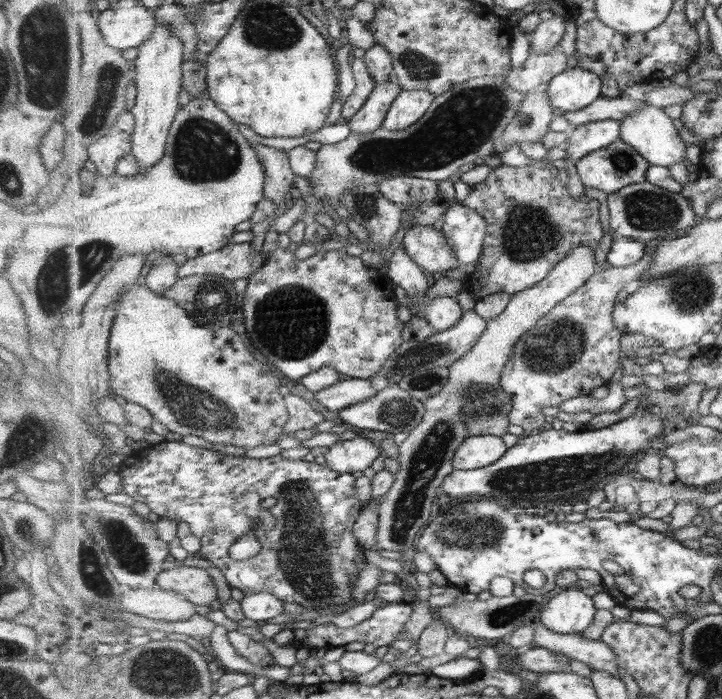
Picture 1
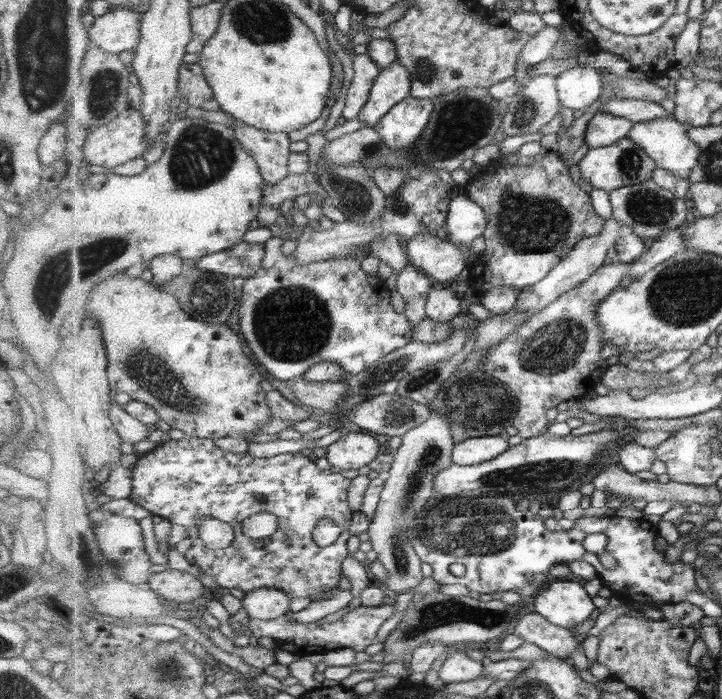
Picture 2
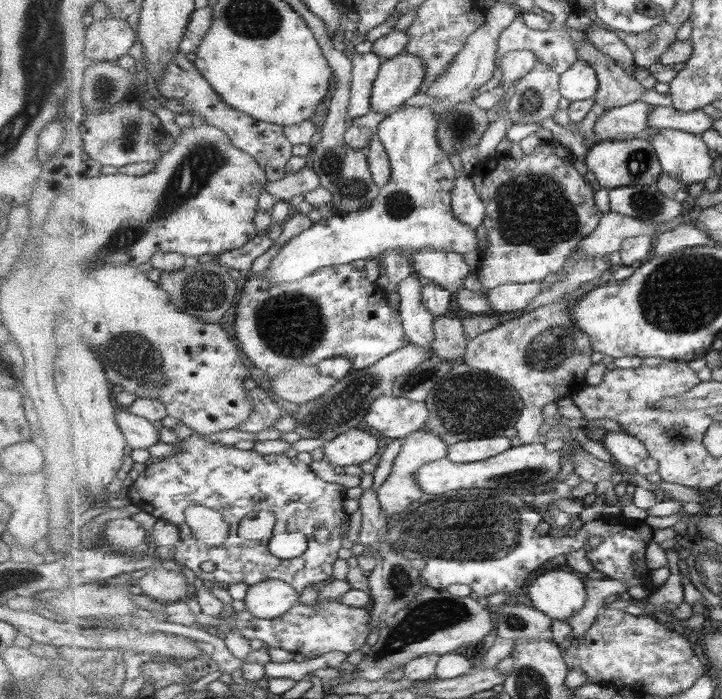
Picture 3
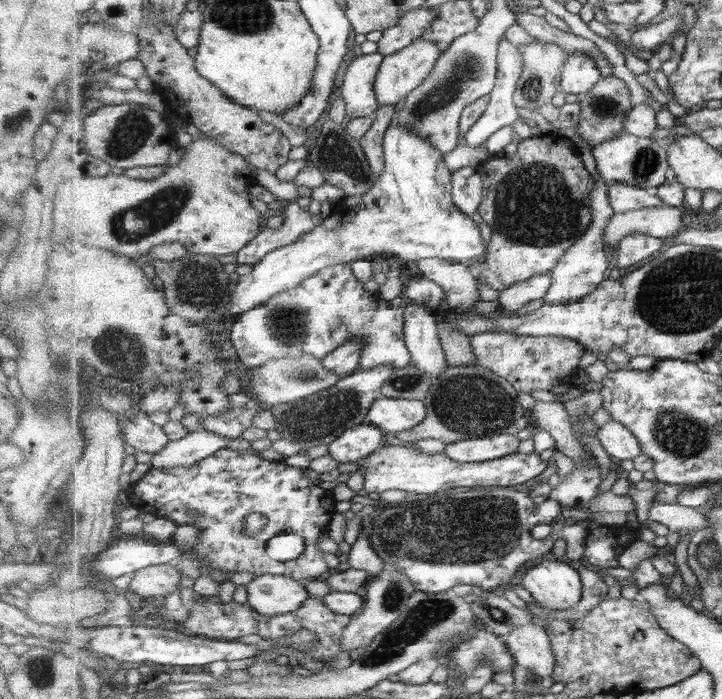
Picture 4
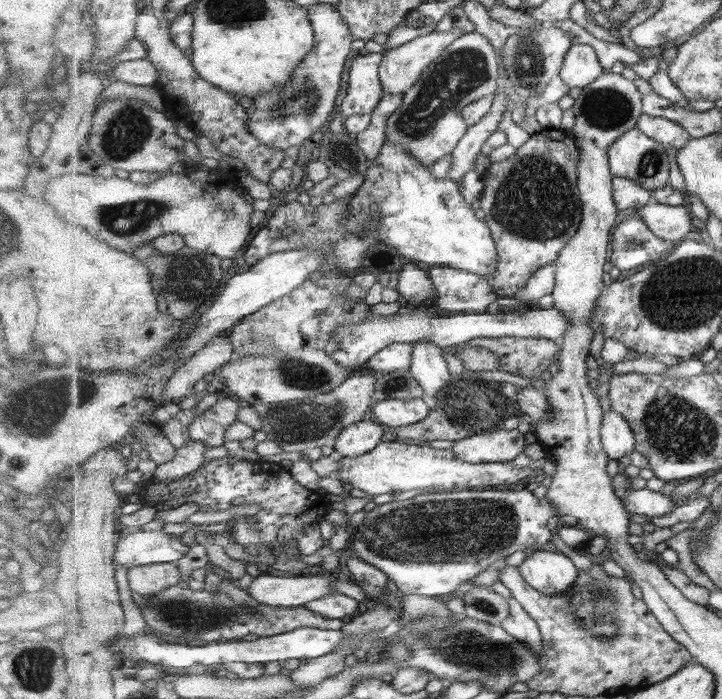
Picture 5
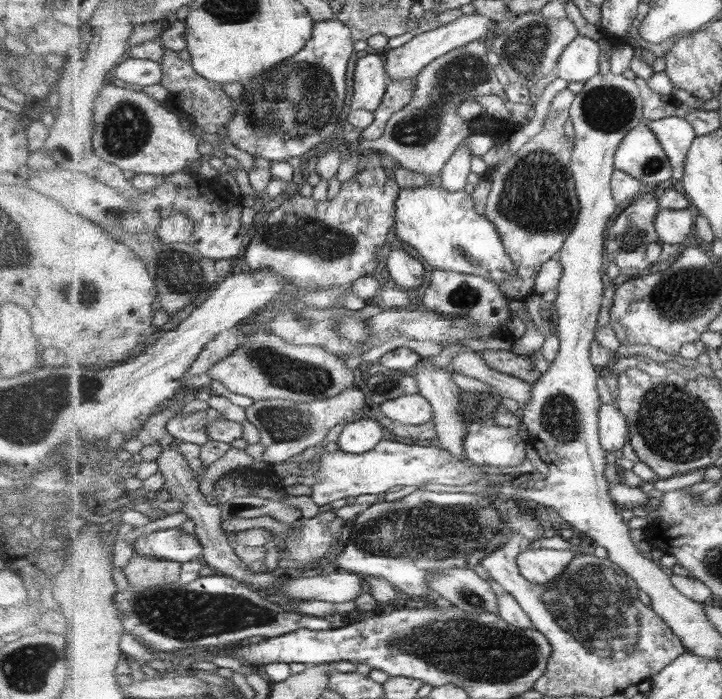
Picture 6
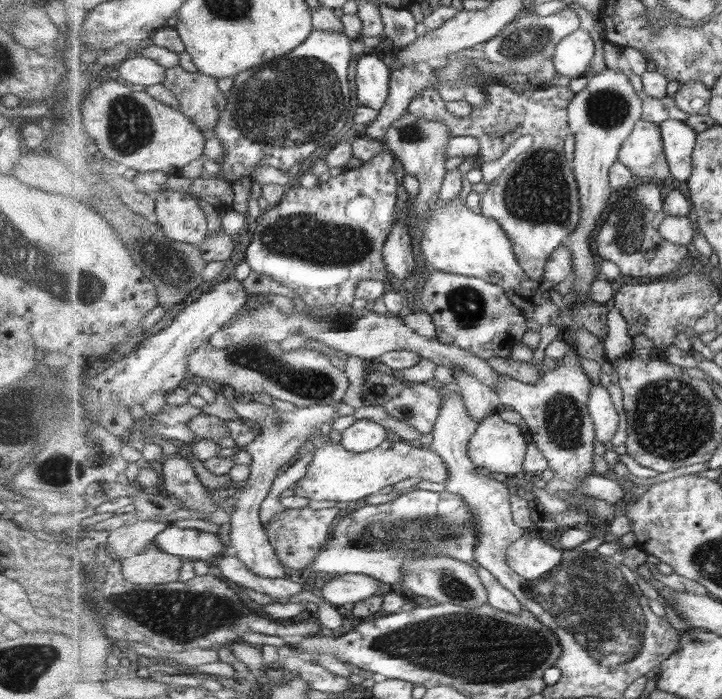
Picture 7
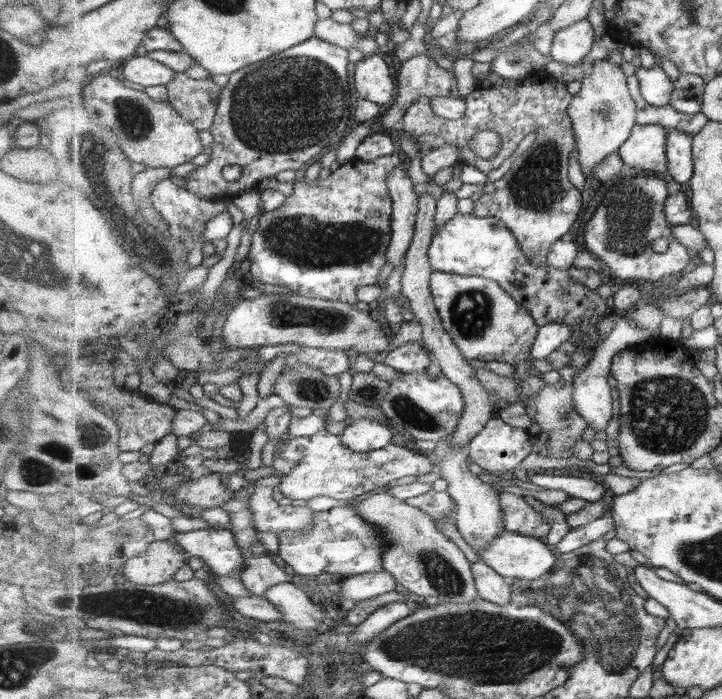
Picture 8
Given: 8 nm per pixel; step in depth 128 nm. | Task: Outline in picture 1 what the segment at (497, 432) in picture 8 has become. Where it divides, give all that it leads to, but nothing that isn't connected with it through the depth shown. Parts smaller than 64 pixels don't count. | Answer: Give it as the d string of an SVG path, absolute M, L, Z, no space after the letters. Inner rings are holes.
M470 436L455 454L455 469L478 470L492 466L509 450L499 436Z

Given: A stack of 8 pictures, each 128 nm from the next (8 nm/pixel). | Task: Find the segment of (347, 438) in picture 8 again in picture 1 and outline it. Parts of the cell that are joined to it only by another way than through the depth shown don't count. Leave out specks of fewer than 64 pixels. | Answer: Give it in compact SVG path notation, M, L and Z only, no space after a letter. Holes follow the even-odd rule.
M355 437L339 442L326 453L326 465L336 474L356 474L371 468L371 464L383 454L373 442Z

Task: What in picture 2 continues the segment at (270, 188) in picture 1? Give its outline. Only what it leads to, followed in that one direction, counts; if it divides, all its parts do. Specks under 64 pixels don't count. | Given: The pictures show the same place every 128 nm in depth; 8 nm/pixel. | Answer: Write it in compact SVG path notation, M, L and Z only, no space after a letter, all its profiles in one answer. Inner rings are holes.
M236 120L235 126L231 126L236 132L238 139L242 145L255 157L258 161L260 173L263 175L267 185L277 184L285 180L290 175L288 167L290 156L292 153L292 138L286 132L269 132L267 130L259 130L254 126L249 126L243 121Z

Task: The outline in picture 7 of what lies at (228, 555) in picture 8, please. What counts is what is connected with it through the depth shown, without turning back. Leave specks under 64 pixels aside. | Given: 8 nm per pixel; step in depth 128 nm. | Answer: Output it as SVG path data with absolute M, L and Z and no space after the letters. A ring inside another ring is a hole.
M173 524L155 538L154 544L167 554L192 561L203 560L207 564L215 562L228 552L221 544L219 534L183 529Z

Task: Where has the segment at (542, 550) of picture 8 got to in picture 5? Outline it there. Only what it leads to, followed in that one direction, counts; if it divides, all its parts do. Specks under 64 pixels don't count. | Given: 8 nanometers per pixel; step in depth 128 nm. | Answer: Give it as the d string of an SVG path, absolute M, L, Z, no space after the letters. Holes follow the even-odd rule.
M551 547L527 553L527 557L518 567L525 582L547 596L568 592L574 588L580 575L580 570L571 557Z

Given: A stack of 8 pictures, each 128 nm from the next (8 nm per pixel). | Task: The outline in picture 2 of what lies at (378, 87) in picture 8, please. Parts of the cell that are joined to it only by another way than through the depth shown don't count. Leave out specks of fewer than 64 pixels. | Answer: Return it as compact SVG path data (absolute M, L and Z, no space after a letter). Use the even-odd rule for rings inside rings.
M369 54L355 55L354 77L352 78L346 94L346 103L342 111L341 121L355 120L362 113L367 101L370 100L370 92L379 77L381 69Z

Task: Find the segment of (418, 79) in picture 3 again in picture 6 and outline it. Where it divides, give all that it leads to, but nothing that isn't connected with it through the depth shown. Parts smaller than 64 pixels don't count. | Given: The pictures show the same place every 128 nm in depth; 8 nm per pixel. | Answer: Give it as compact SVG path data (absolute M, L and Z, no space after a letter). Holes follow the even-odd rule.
M475 13L472 15L463 15L461 18L455 20L455 22L441 25L430 31L419 33L404 45L391 49L387 53L387 75L391 77L392 80L417 78L418 75L422 73L427 66L430 66L431 62L437 60L437 58L443 57L445 54L449 54L449 52L457 50L456 48L465 46L470 42L485 39L488 30L495 24L498 24L495 20L491 20L489 17L480 15L479 13Z

